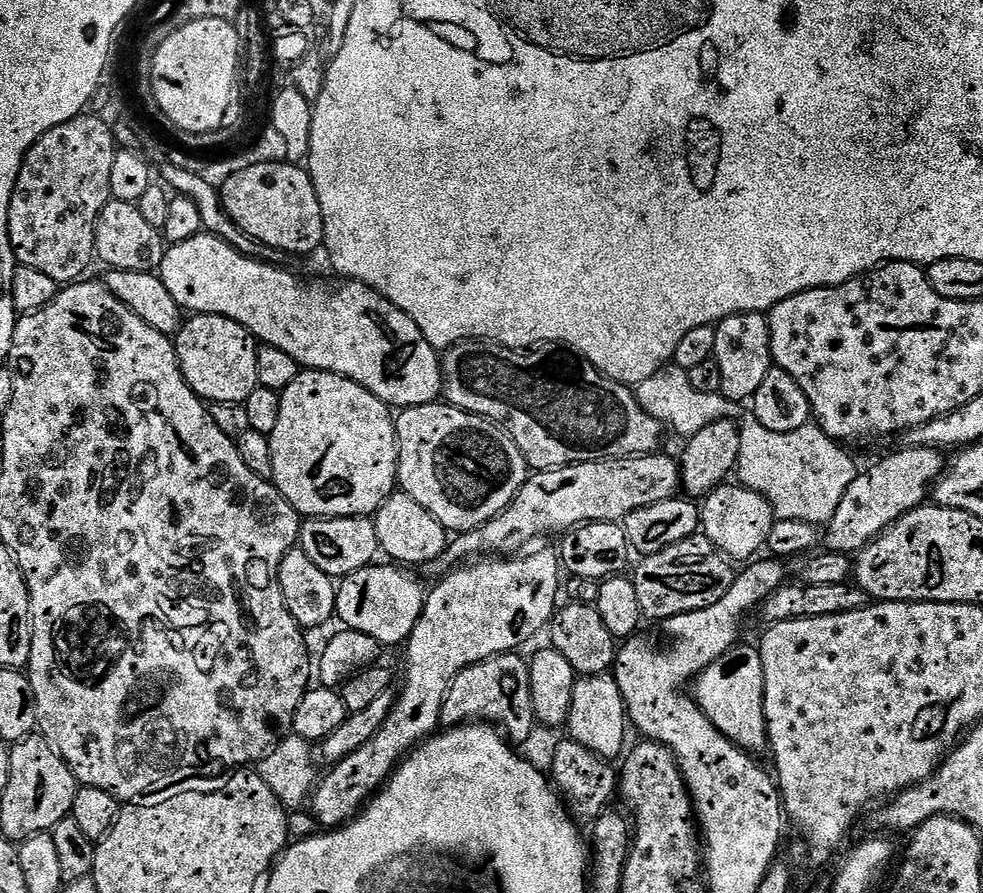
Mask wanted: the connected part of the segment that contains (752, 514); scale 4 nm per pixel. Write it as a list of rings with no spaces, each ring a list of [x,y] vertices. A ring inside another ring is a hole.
[[[725,482],[715,488],[703,497],[699,510],[702,535],[732,562],[748,562],[759,557],[765,551],[770,530],[777,520],[776,511],[770,506],[770,502],[766,502],[762,494],[744,487],[739,482]]]

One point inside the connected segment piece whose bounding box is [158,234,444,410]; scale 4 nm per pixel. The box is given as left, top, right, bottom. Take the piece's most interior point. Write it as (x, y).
(349, 329)

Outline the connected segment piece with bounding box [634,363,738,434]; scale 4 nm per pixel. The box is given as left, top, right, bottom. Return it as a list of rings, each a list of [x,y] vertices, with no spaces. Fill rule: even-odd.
[[[674,363],[659,368],[646,382],[635,385],[636,400],[654,419],[661,422],[680,420],[680,428],[685,434],[691,434],[710,426],[716,420],[726,420],[735,417],[738,404],[727,400],[719,391],[703,392],[700,388],[692,388],[693,377]]]

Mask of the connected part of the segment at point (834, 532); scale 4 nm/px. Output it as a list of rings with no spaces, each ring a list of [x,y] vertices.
[[[904,446],[901,452],[892,452],[877,464],[870,465],[865,472],[863,469],[854,482],[850,482],[850,490],[846,490],[834,518],[826,526],[825,547],[832,552],[859,554],[875,536],[883,534],[891,524],[898,522],[898,518],[921,507],[929,499],[945,467],[946,456],[943,451]]]

